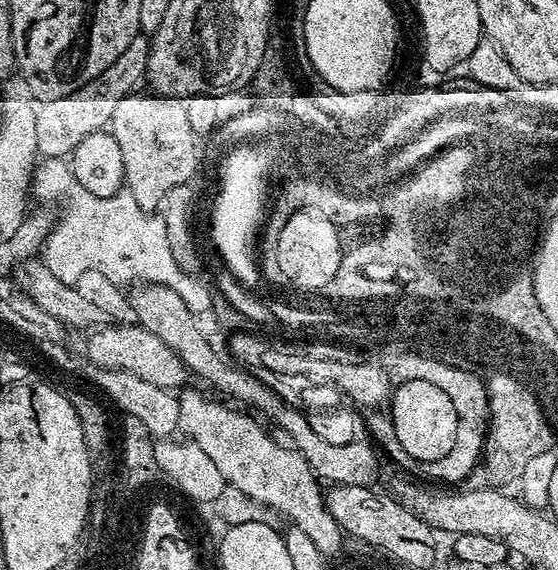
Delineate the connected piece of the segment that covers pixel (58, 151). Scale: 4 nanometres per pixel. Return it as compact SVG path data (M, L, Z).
M136 41L131 44L117 62L108 69L100 79L86 86L81 91L75 91L69 97L61 97L57 101L43 103L38 108L37 143L39 155L48 159L67 159L90 135L98 135L110 124L117 105L126 95L132 94L135 87L147 74L148 48Z

